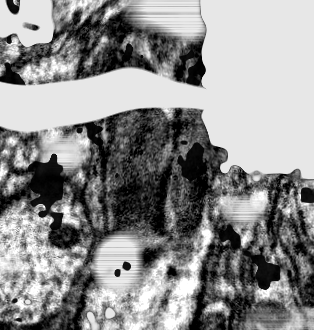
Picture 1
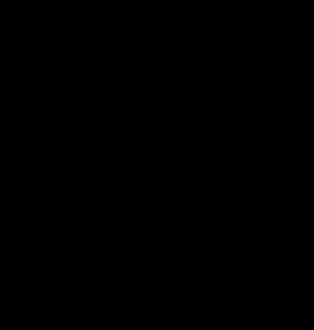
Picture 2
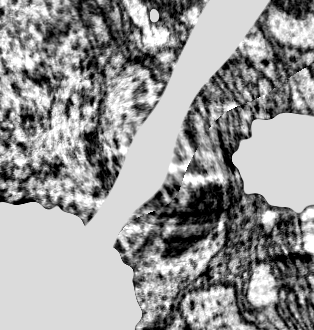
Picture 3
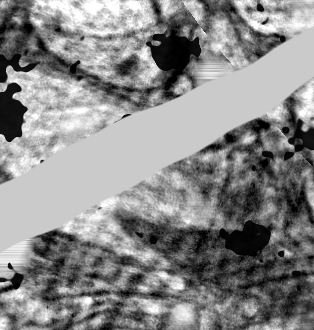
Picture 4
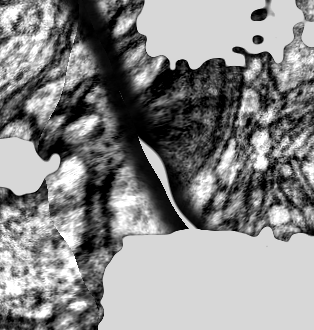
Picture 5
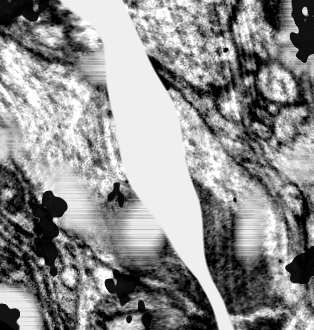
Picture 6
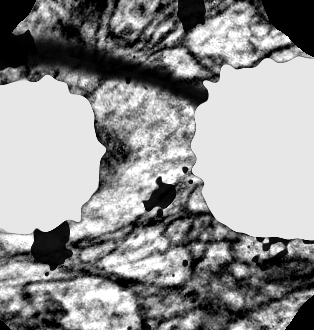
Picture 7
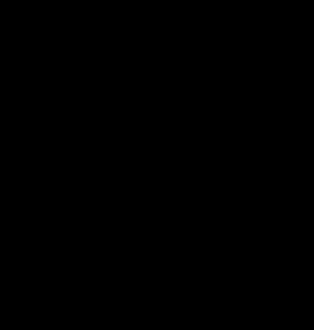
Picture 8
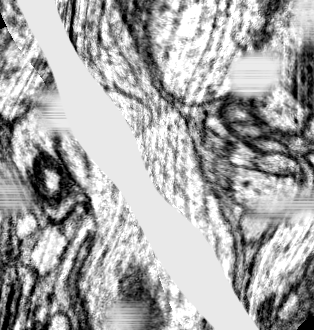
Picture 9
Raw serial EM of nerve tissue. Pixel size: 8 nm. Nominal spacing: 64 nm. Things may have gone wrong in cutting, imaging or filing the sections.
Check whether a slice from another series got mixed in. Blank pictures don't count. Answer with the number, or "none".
3

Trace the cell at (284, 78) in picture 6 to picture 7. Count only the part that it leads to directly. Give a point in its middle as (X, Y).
(216, 257)

